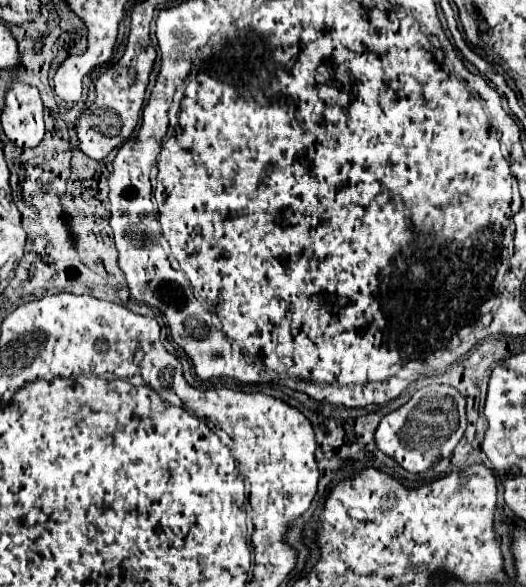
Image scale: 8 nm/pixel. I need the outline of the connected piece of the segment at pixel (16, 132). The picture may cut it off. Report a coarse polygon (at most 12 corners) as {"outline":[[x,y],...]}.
{"outline":[[13,82],[5,96],[5,136],[33,148],[43,140],[43,100]]}

